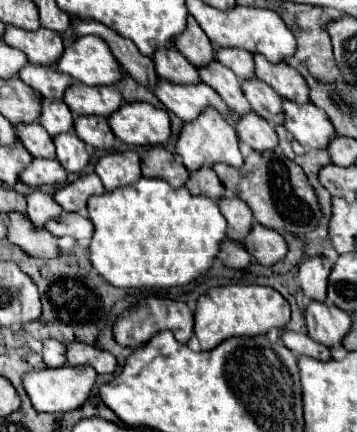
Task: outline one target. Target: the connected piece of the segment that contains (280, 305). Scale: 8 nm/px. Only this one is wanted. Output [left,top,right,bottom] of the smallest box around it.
[194,286,290,350]

